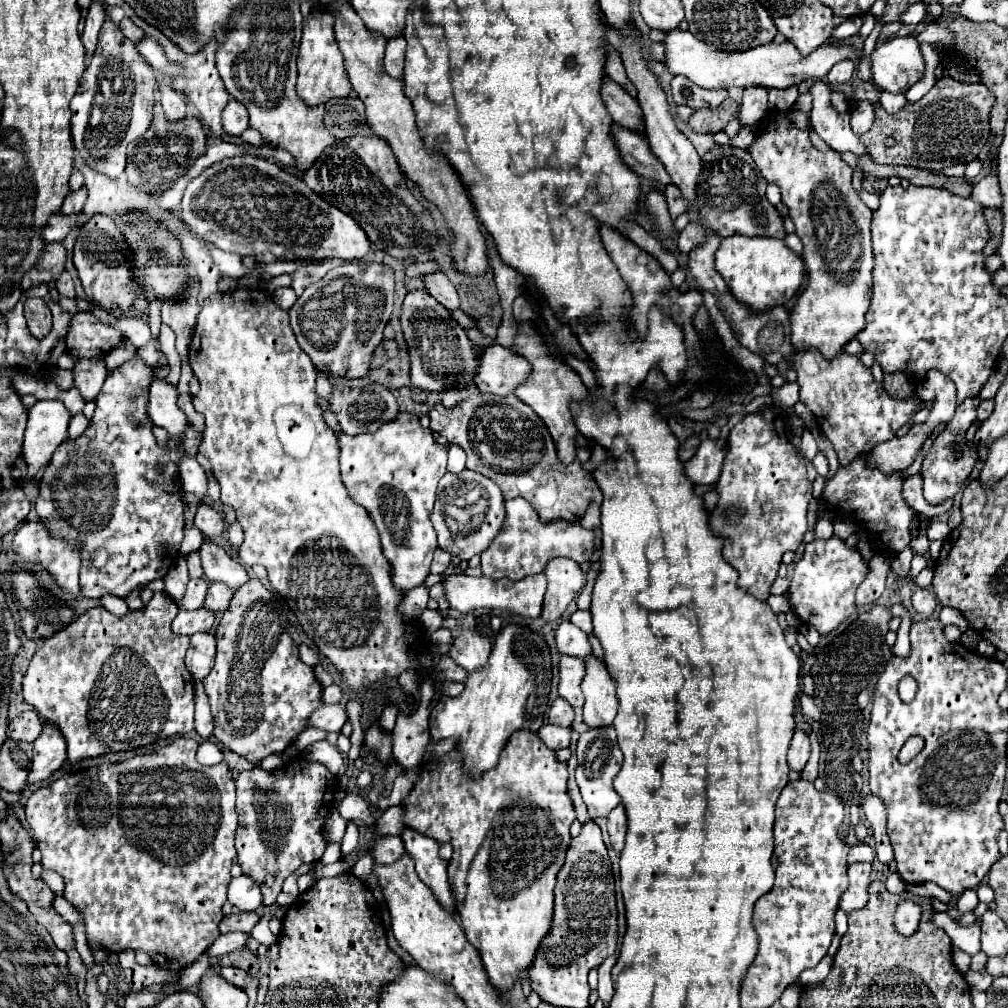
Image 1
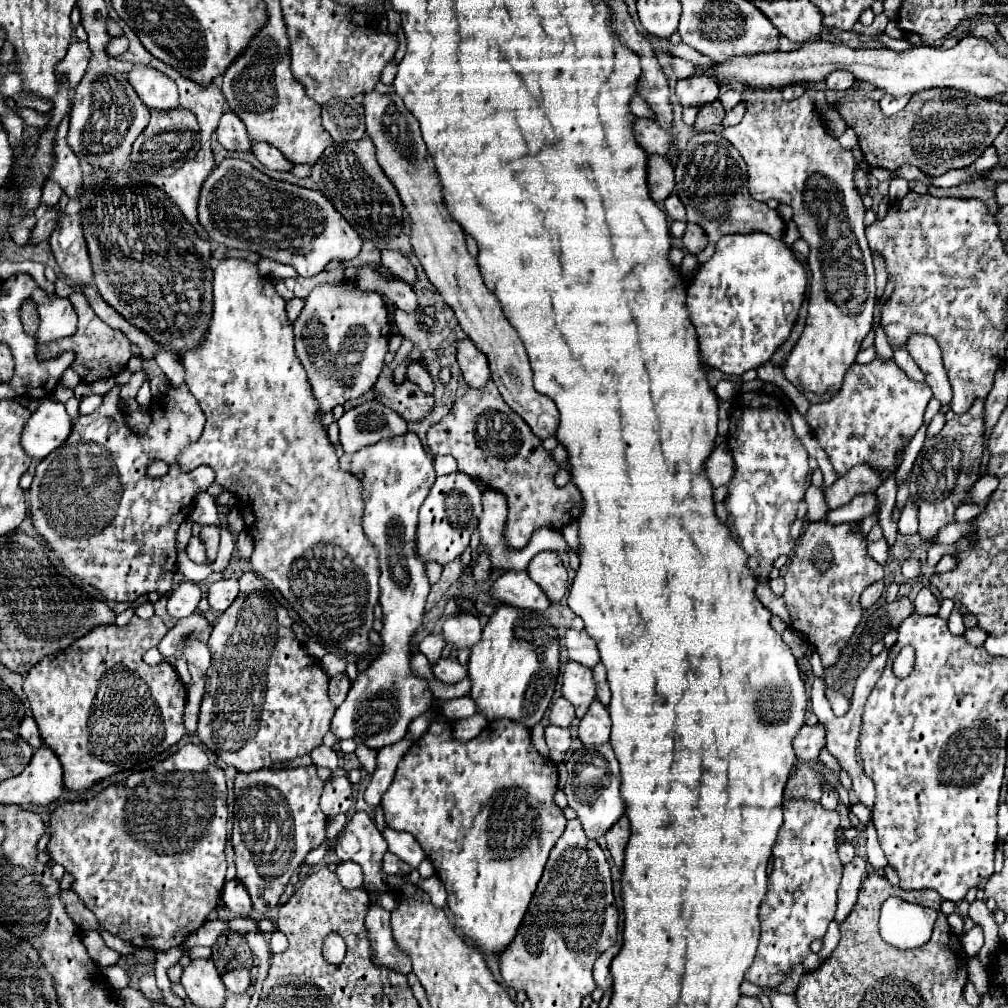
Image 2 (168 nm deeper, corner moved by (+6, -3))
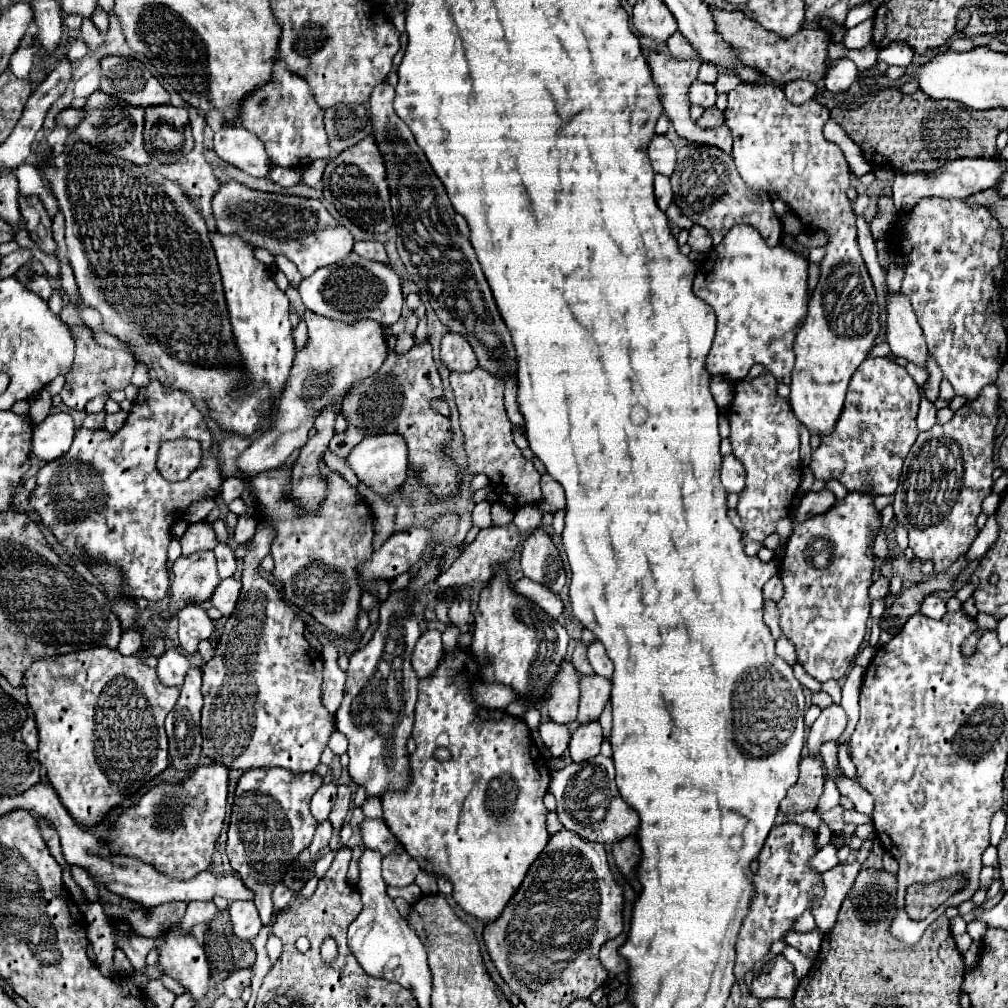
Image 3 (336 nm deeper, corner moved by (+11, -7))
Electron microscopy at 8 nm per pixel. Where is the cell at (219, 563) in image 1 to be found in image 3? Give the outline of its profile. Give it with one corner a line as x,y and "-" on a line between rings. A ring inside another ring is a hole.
196,523
186,529
186,533
180,537
180,543
182,543
182,555
192,555
202,551
204,547
216,545
216,533
212,525

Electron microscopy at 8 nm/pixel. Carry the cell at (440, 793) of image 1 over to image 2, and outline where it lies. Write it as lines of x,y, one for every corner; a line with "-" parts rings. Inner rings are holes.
439,711
433,715
427,733
411,745
397,765
397,773
383,795
381,807
387,825
395,831
411,833
423,847
427,859
435,865
436,875
447,887
447,905
455,915
457,927
461,927
481,949
499,955
499,951
515,937
515,931
527,913
531,895
535,893
535,883
539,883
539,875
543,873
547,855
567,823
553,801
557,767
551,759
537,753
531,745
531,733
523,723
497,719
475,739
461,743
453,737
455,719
449,719

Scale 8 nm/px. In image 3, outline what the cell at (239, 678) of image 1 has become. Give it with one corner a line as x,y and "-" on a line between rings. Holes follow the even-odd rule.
244,565
240,581
240,599
226,619
214,657
202,669
202,753
214,763
240,771
252,767
284,767
294,773
314,771
320,763
320,753
336,729
334,717
320,701
322,655
308,645
302,619
282,601
274,583
260,577
258,571
244,575

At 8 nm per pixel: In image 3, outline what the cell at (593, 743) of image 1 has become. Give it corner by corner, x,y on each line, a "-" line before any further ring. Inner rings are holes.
596,755
586,763
570,763
560,771
552,773
550,791
556,797
556,811
562,825
582,839
596,843
616,843
628,835
634,835
638,829
636,811
620,797
614,783
614,763
610,757

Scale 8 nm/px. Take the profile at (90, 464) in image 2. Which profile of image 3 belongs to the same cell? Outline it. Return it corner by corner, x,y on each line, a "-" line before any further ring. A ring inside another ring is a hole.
150,381
150,385
138,393
134,409
130,411
130,415
120,431
110,433
106,429
96,429
96,431
84,429
84,427
76,429
70,451
54,461
48,461
36,475
36,489
30,495
28,507
34,513
38,513
44,527
48,527
52,531
52,535
58,539
58,543
76,561
82,561
82,551
84,551
90,557
100,559
94,563
120,567
124,597
146,597
148,601
158,601
168,595
170,569
168,569
166,551
168,551
168,545
172,539
170,529
176,521
180,521
186,515
186,511
192,503
214,497
222,485
222,475
220,475
218,465
212,455
210,455
210,465
208,465
208,461
204,461
200,465
200,473
192,473
188,481
168,483
156,467
156,457
158,457
158,447
164,441
174,439
174,437
194,437
194,439
206,443
204,449
212,447
212,443
214,443
204,415
196,409
196,405
192,403
192,399
186,393
182,393
174,387
166,387
158,381

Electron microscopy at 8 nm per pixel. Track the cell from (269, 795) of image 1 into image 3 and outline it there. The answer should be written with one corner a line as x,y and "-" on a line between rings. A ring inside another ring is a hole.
282,767
246,771
236,785
226,853
228,853
228,859
230,859
232,871
238,873
242,883
254,893
254,905
256,905
264,925
268,925
272,921
272,913
274,913
272,891
274,891
274,885
278,885
282,881
282,875
286,873
286,867
292,863
292,859
296,859
298,853
304,851
314,839
318,821
310,813
310,799
318,791
320,785
322,785
322,777
318,777
316,773
292,775
292,771
282,771

